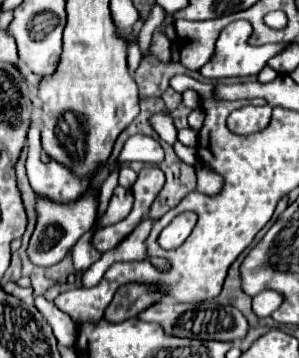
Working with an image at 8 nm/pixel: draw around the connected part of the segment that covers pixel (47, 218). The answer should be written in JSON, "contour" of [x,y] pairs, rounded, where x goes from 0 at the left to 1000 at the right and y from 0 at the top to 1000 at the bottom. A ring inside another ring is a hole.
{"contour":[[[298,522],[264,556],[244,556],[237,567],[184,567],[177,556],[144,556],[144,545],[124,545],[117,561],[124,628],[90,690],[104,735],[130,746],[191,740],[224,712],[224,701],[311,634],[324,612],[324,584],[331,584],[331,528],[311,522]]]}

